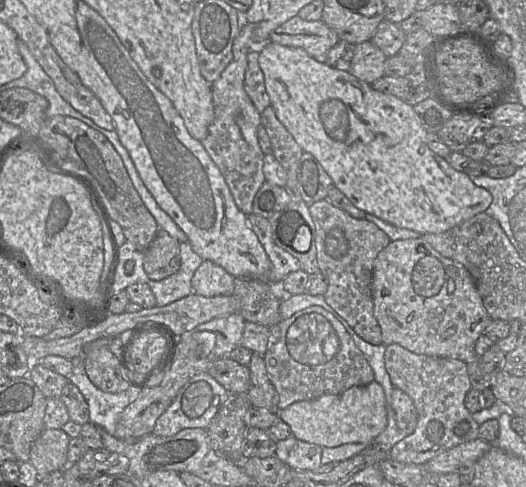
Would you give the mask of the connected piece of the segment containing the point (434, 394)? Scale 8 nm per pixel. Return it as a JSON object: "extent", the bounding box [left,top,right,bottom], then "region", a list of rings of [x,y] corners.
{"extent":[384,344,480,464],"region":[[[399,344],[386,346],[384,360],[392,384],[410,396],[418,413],[415,430],[391,447],[391,459],[424,464],[450,448],[479,438],[480,425],[465,406],[465,397],[472,388],[467,363],[416,354]]]}

